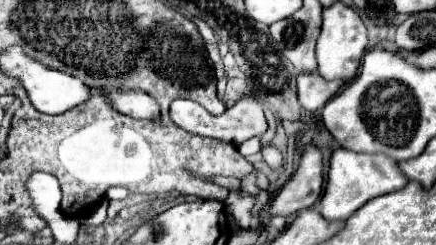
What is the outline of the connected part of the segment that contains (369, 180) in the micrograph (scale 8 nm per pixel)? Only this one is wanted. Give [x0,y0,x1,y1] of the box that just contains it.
[319,149,409,221]

